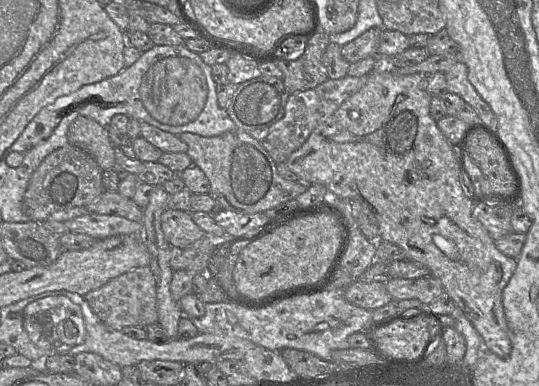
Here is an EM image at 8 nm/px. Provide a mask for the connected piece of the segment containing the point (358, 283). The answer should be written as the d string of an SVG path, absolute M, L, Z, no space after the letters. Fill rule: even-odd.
M355 280L345 288L344 298L355 306L371 311L392 301L385 283L363 280Z

